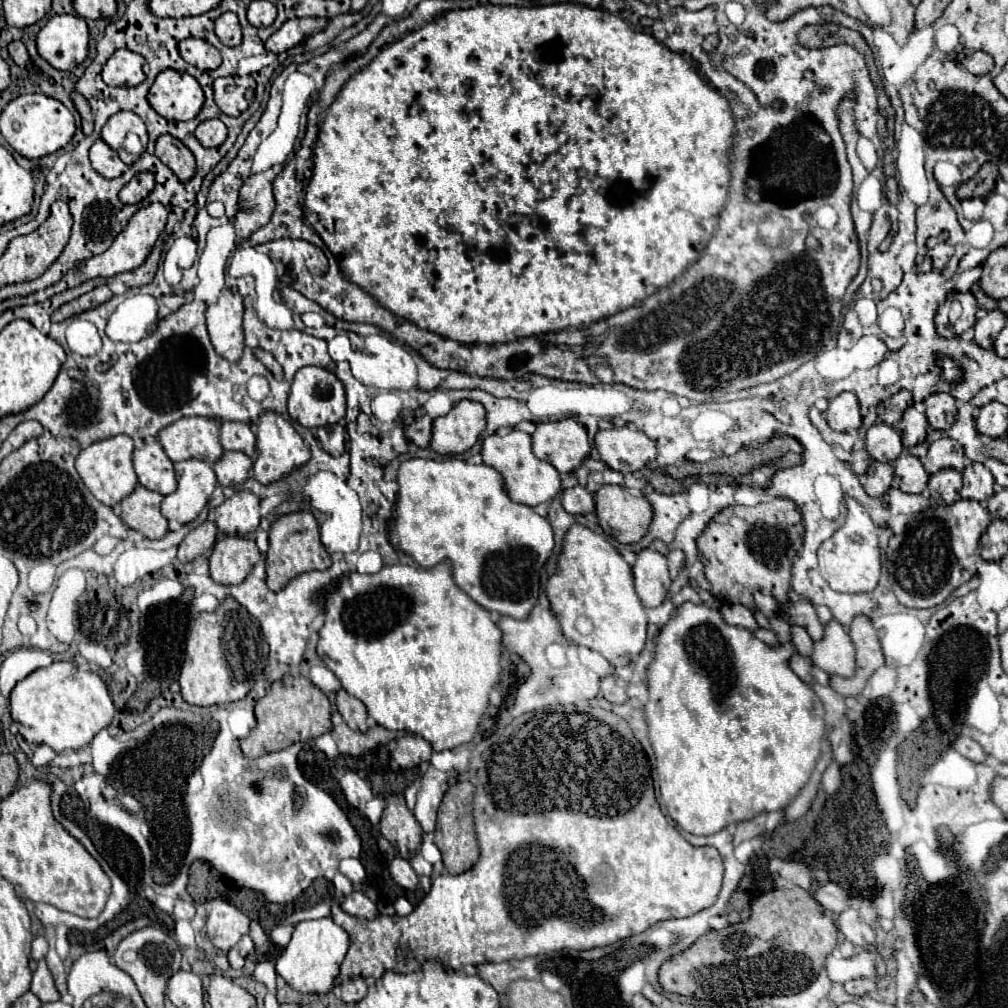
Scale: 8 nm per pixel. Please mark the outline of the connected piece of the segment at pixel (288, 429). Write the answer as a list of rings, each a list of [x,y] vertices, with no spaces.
[[[275,410],[263,412],[257,422],[253,424],[253,432],[257,438],[257,456],[253,458],[253,474],[261,484],[269,484],[273,480],[279,480],[283,474],[289,474],[293,468],[305,464],[311,458],[309,448],[305,448],[303,438],[299,432],[283,418],[283,414]]]

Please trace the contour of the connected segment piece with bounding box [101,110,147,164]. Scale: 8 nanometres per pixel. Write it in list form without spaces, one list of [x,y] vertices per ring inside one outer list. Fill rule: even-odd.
[[[121,110],[117,114],[113,114],[103,130],[101,130],[101,138],[119,154],[119,158],[125,162],[125,164],[133,164],[137,160],[137,156],[129,154],[125,148],[123,148],[123,140],[129,132],[135,132],[139,138],[141,138],[141,144],[147,146],[147,130],[145,130],[145,124],[143,120],[135,114],[135,112],[127,112],[127,110]]]

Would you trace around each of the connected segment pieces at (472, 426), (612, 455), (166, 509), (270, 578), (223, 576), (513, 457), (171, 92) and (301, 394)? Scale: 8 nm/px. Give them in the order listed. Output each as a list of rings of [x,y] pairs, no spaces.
[[[461,400],[449,414],[433,420],[431,448],[443,456],[467,452],[485,430],[487,410],[481,402]]]
[[[633,424],[623,428],[599,430],[595,436],[595,448],[599,450],[601,460],[623,474],[641,470],[645,464],[655,460],[655,442],[645,436],[645,432],[635,430]]]
[[[191,458],[175,464],[177,490],[167,494],[161,502],[161,514],[179,524],[193,522],[205,508],[209,496],[217,486],[211,464]]]
[[[307,510],[291,512],[285,516],[279,516],[271,524],[269,550],[265,554],[265,564],[267,564],[267,586],[271,590],[283,588],[283,584],[287,584],[287,580],[295,578],[299,572],[325,570],[331,566],[331,556],[319,540],[319,524],[311,512]]]
[[[225,536],[209,556],[209,574],[219,584],[239,584],[261,560],[253,538]]]
[[[511,430],[507,436],[497,436],[497,434],[487,436],[481,446],[481,456],[487,466],[495,468],[503,476],[505,492],[517,504],[525,504],[525,506],[533,508],[537,504],[543,504],[543,502],[555,498],[561,490],[559,472],[549,462],[535,458],[535,454],[531,450],[531,436],[527,432]]]
[[[163,70],[157,74],[149,96],[149,104],[167,120],[191,120],[203,106],[203,90],[187,72]]]
[[[305,366],[295,374],[291,394],[289,394],[289,404],[287,404],[289,416],[295,418],[301,426],[305,428],[319,428],[323,424],[335,424],[345,416],[345,390],[339,378],[317,366]]]

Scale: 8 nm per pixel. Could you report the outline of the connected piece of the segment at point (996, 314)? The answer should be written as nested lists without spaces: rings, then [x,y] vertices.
[[[993,310],[993,312],[987,312],[985,316],[981,316],[975,324],[975,338],[973,338],[975,344],[981,348],[993,348],[995,336],[999,336],[1005,322],[1007,322],[1007,318],[999,310]]]

